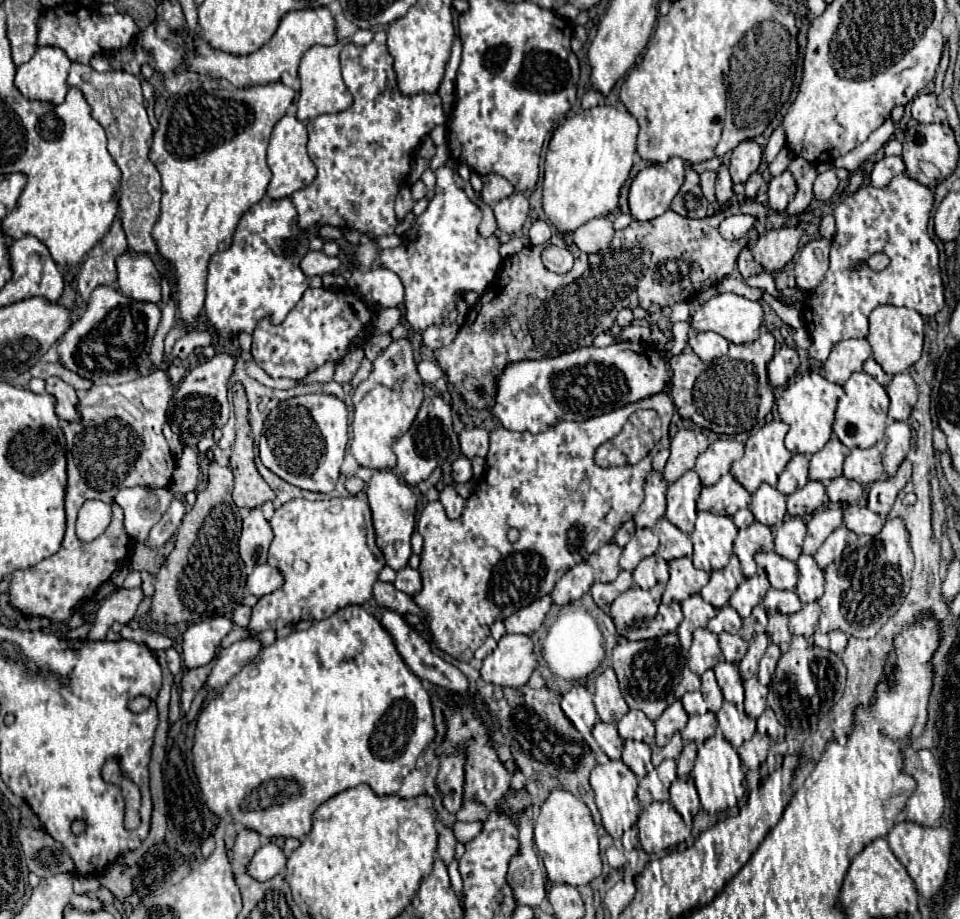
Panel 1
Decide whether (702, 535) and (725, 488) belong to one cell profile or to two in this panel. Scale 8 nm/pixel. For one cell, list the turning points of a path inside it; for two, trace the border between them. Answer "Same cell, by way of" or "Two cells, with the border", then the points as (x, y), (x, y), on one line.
Two cells, with the border (698, 511), (711, 512), (711, 514), (732, 517)

